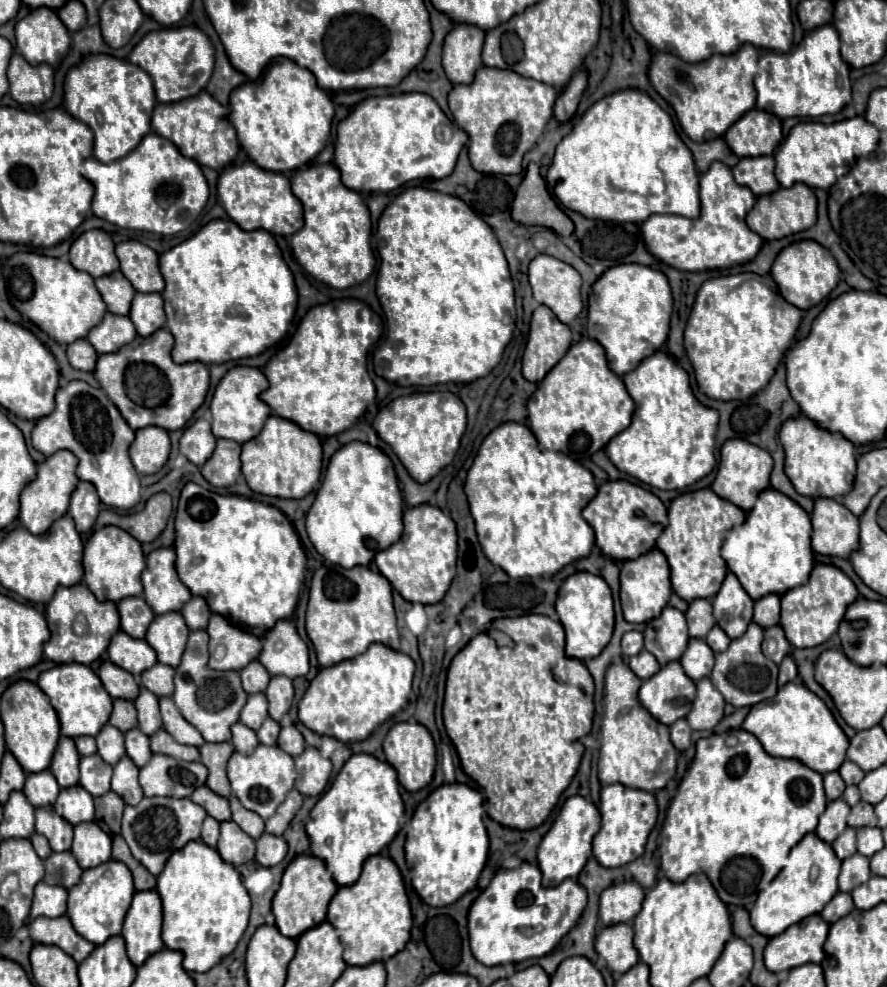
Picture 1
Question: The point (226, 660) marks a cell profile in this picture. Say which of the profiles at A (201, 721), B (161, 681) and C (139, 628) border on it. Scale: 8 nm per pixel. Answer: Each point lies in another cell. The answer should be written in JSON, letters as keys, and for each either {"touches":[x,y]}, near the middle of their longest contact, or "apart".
{"A":{"touches":[208,657]},"B":"apart","C":"apart"}

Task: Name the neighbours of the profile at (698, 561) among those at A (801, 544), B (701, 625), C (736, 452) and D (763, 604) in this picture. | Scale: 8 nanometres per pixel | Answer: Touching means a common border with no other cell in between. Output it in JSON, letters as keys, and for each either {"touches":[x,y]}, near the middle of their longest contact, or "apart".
{"A":{"touches":[724,538]},"B":{"touches":[700,598]},"C":{"touches":[728,500]},"D":"apart"}

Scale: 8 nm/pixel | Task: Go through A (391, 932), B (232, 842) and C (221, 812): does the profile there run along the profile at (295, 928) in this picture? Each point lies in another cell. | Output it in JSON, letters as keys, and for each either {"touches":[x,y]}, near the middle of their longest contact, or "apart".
{"A":{"touches":[329,903]},"B":"apart","C":"apart"}

